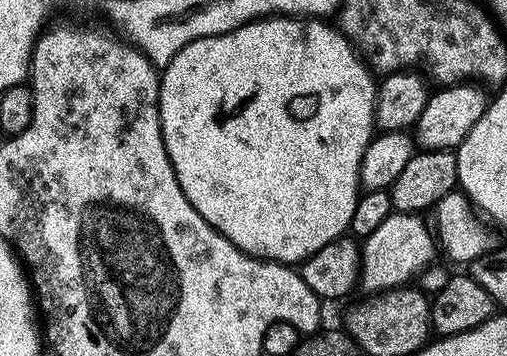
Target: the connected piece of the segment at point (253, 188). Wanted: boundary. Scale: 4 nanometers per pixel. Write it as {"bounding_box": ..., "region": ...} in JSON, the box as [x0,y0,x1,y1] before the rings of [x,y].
{"bounding_box":[159,16,376,265],"region":[[[264,16],[261,20],[250,20],[239,28],[225,34],[206,36],[189,42],[162,69],[159,78],[159,117],[161,134],[169,162],[177,174],[177,182],[189,198],[193,210],[209,222],[233,246],[242,252],[257,257],[258,260],[273,260],[277,264],[298,265],[311,256],[321,246],[332,244],[350,229],[353,210],[361,195],[359,163],[369,146],[375,126],[376,77],[363,63],[355,47],[344,38],[334,23],[323,18],[296,18],[294,16]]]}

